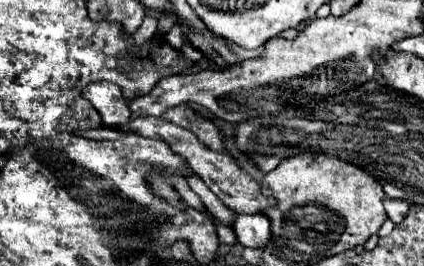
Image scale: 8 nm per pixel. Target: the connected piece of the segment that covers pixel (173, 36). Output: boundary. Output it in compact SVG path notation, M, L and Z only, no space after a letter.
M176 24L172 29L164 36L165 40L174 48L180 49L184 45L184 40L182 39L182 28L180 25Z

